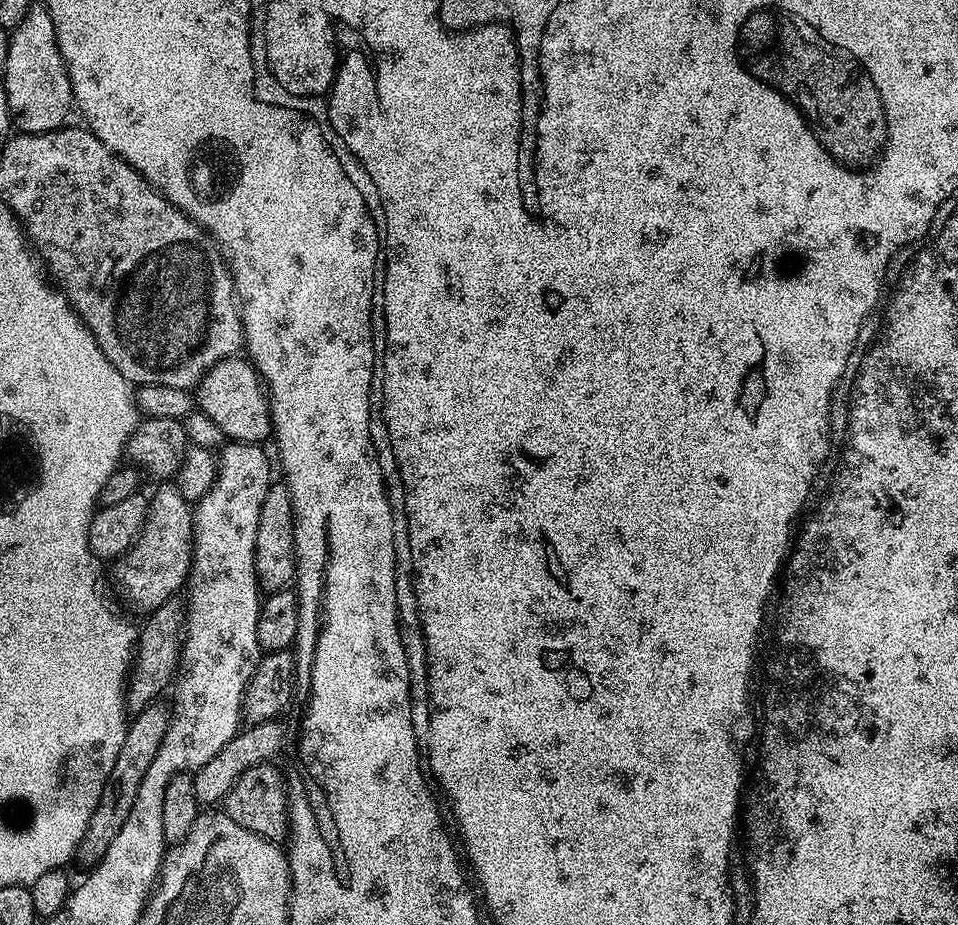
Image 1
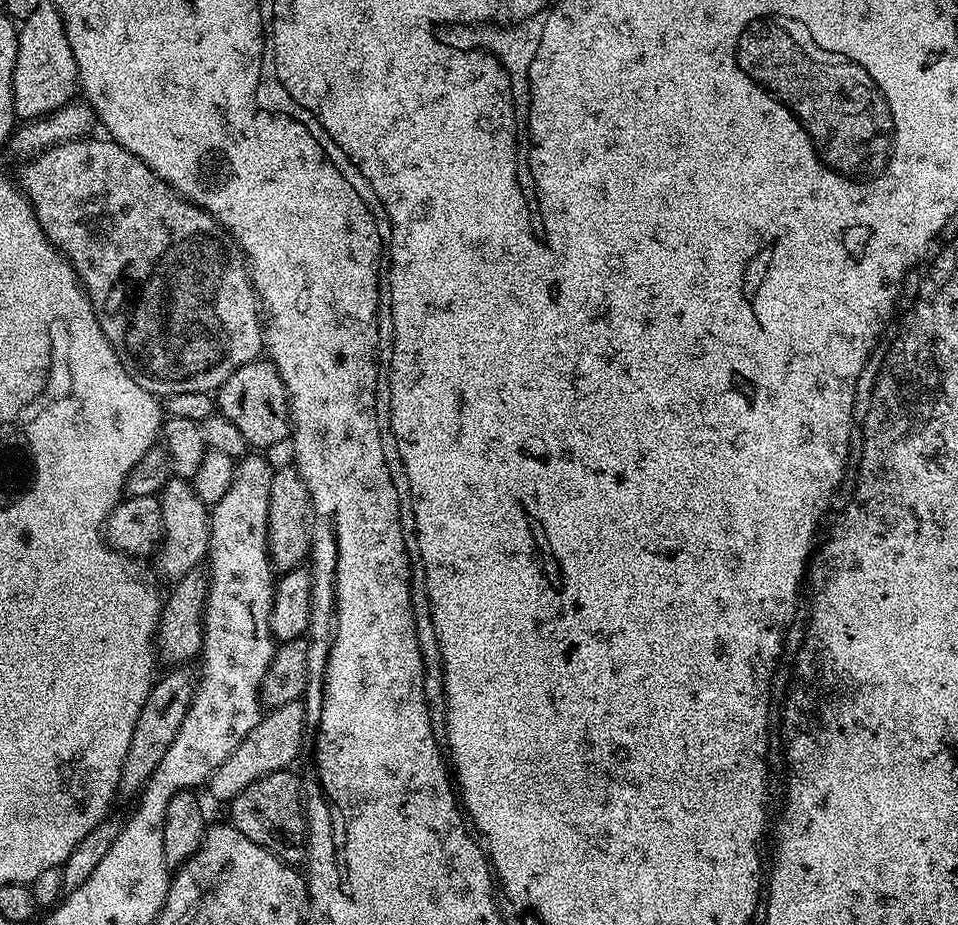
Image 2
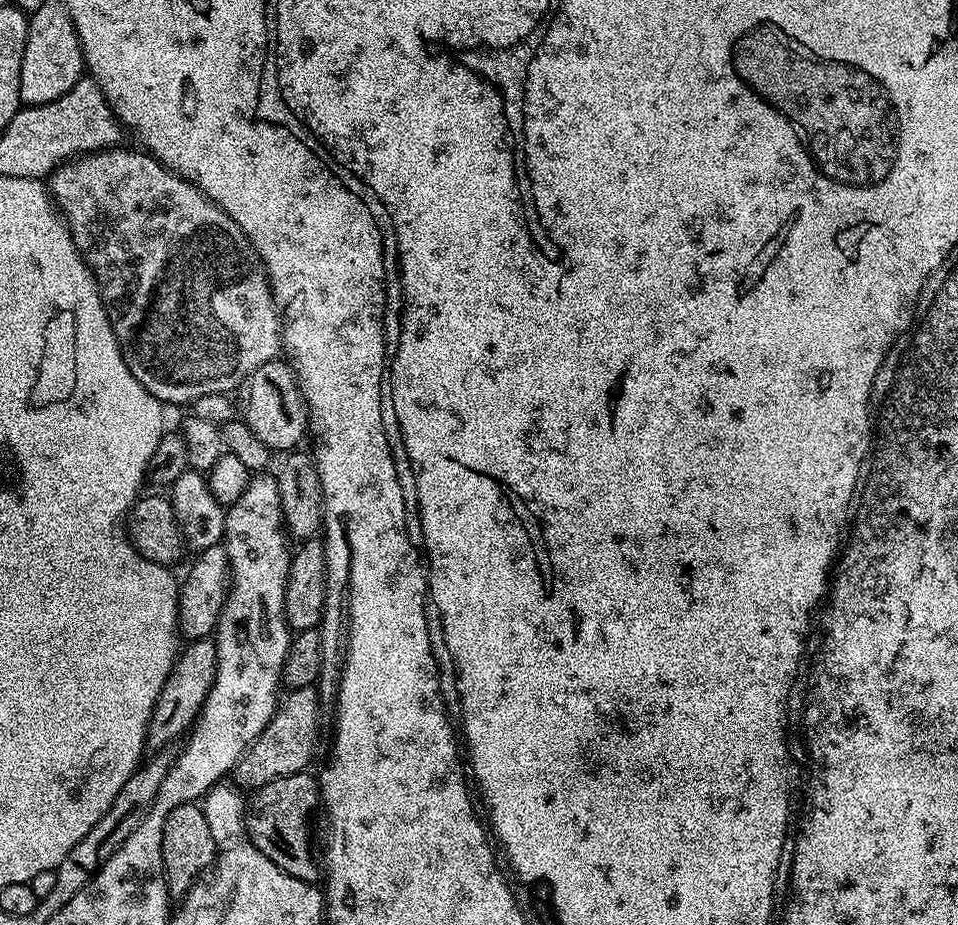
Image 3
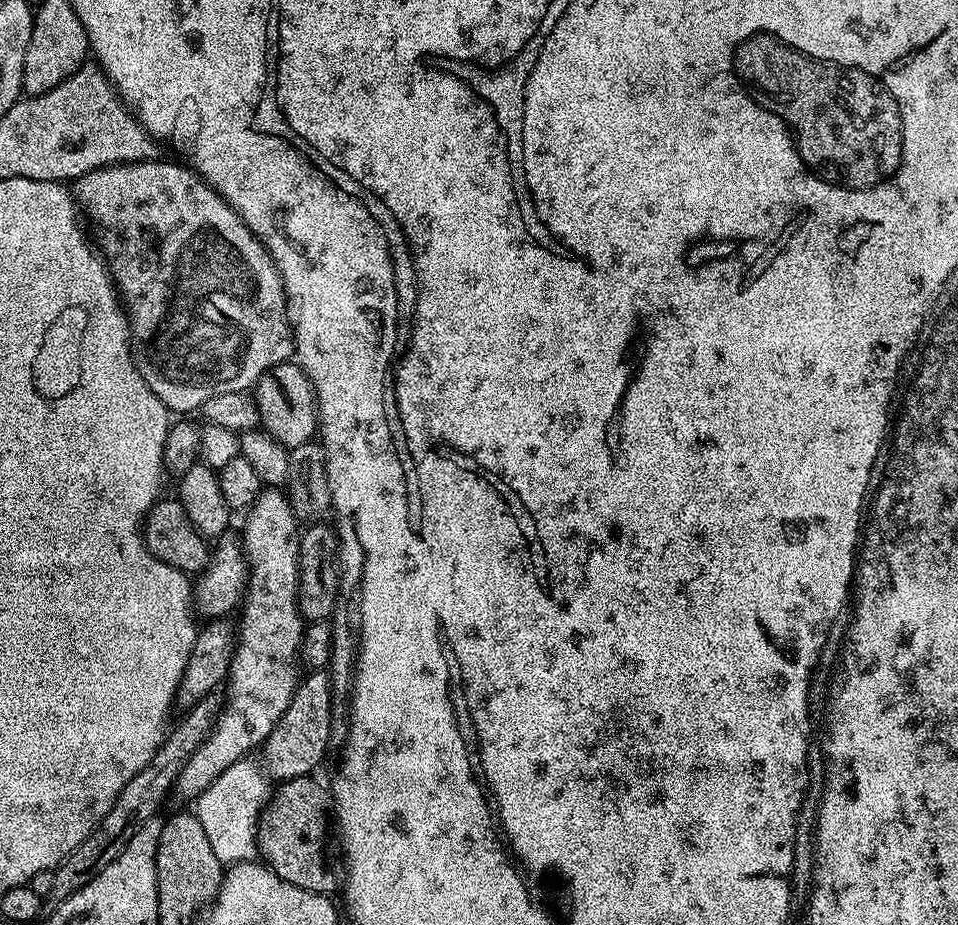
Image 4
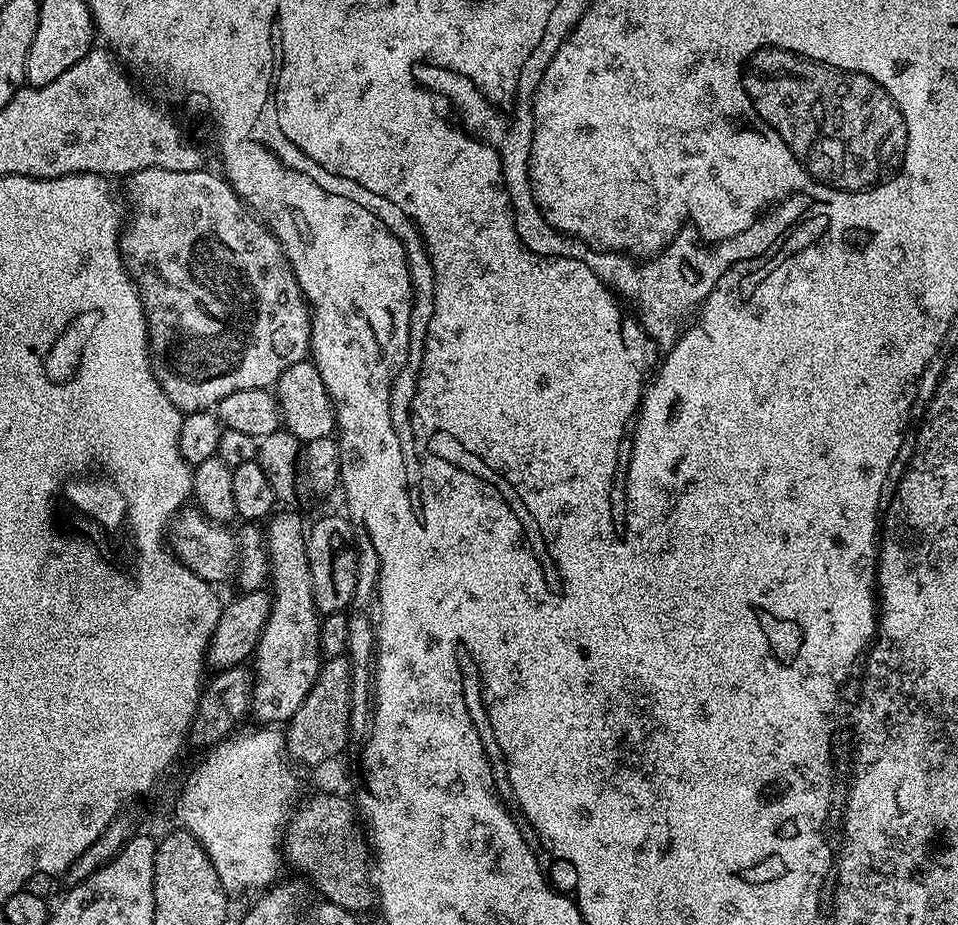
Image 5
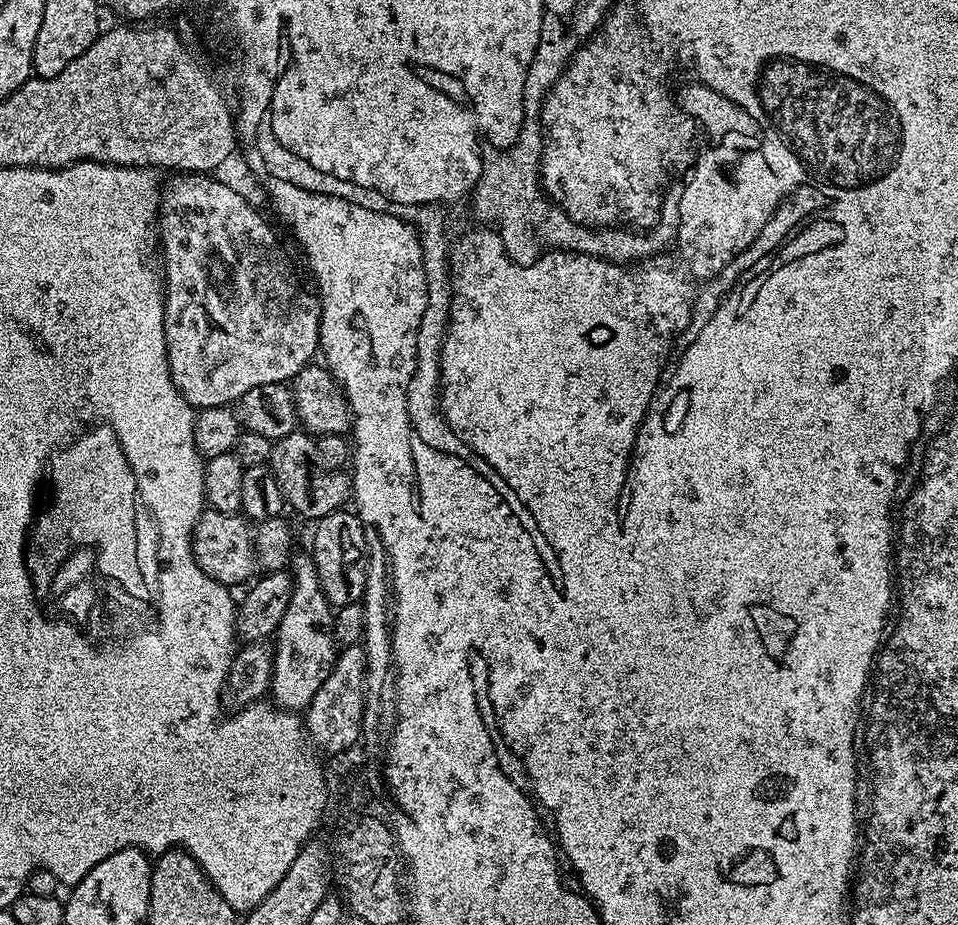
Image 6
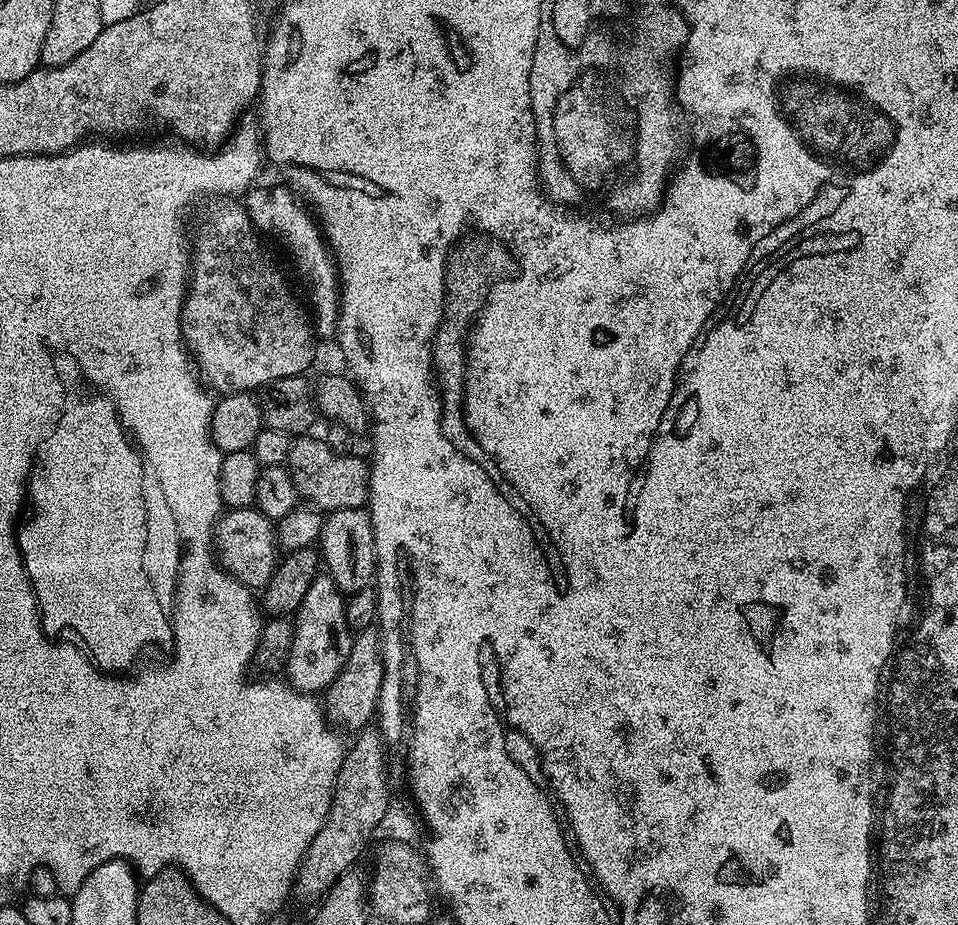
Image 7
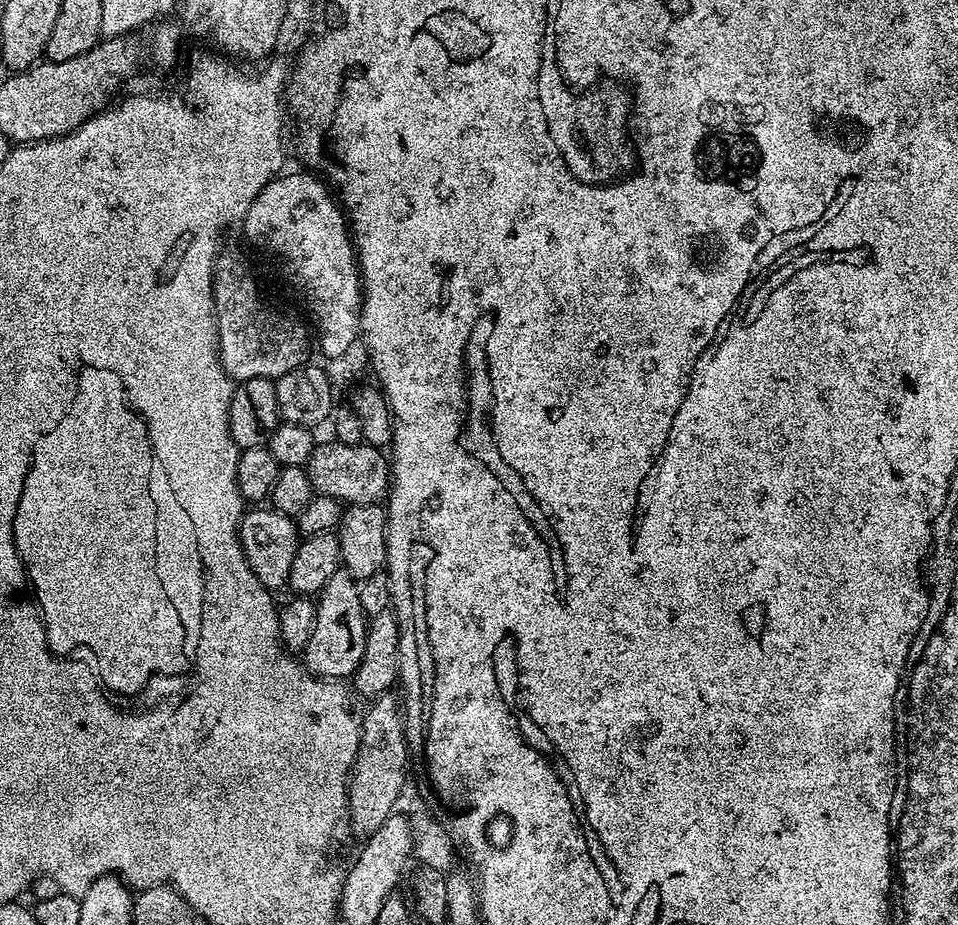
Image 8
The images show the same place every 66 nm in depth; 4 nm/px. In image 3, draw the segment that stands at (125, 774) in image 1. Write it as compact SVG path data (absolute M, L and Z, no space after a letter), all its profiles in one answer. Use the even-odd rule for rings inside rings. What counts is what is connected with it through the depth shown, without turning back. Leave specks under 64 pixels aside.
M201 638L183 645L180 655L176 657L176 665L166 680L166 686L162 688L162 694L158 694L158 702L150 714L146 741L149 749L167 749L180 735L183 737L195 725L196 717L214 686L217 666L215 639Z

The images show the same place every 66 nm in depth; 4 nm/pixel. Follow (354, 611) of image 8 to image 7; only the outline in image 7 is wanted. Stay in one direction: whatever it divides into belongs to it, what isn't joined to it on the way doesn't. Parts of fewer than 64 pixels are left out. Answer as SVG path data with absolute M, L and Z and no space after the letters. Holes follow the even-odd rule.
M317 578L310 582L306 598L294 613L296 633L288 651L286 679L293 688L305 694L320 694L334 683L342 666L352 653L354 629L346 618L346 596L327 578Z

